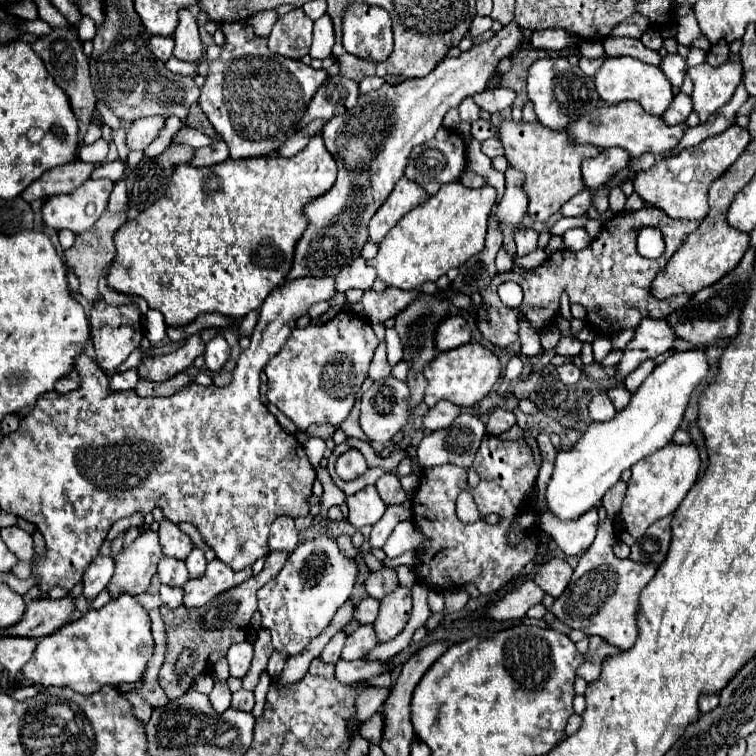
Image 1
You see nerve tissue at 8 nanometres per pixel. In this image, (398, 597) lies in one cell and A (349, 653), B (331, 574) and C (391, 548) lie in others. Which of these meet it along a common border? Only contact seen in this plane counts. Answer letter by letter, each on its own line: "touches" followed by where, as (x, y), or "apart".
A: touches (376, 632)
B: apart
C: apart

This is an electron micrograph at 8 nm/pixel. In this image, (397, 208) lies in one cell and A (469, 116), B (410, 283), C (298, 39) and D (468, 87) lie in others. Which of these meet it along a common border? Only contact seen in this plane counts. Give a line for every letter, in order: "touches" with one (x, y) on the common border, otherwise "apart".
A: apart
B: touches (401, 219)
C: apart
D: touches (380, 206)

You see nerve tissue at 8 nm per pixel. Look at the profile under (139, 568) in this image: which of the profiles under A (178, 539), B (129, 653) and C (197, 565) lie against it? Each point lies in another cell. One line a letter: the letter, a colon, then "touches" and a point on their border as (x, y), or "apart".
A: touches (161, 543)
B: touches (124, 594)
C: apart

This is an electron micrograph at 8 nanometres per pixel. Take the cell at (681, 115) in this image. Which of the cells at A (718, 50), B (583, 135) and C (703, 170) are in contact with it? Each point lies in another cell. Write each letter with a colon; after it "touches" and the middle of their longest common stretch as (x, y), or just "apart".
A: apart
B: touches (670, 124)
C: apart

